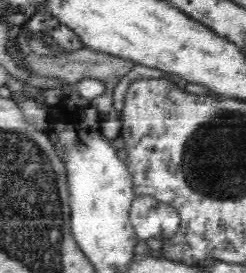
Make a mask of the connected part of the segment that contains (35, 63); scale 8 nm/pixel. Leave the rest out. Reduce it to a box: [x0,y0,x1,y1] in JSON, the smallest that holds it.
[28,48,135,89]

